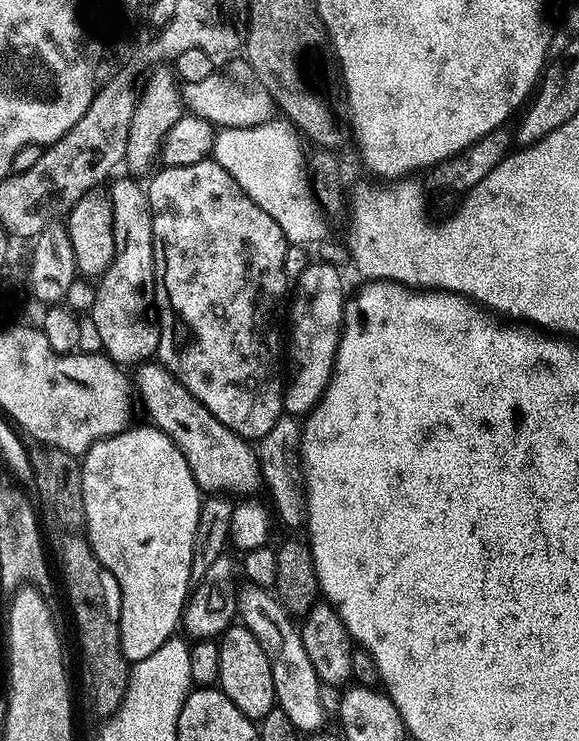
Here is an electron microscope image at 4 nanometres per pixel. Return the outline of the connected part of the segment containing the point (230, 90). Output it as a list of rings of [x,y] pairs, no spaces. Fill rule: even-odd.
[[[246,58],[225,60],[202,82],[190,82],[182,88],[184,107],[191,115],[209,120],[217,129],[253,128],[273,119],[274,105],[270,90],[262,86],[262,78],[254,74],[254,66]]]

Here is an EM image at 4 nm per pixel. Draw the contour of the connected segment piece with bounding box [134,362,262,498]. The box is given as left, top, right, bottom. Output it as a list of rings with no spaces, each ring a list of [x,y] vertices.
[[[145,362],[139,365],[135,372],[134,388],[138,393],[139,403],[140,400],[144,403],[144,408],[148,411],[149,418],[152,419],[149,421],[155,427],[162,429],[180,447],[190,470],[194,474],[196,484],[201,490],[208,494],[223,494],[228,498],[248,498],[256,494],[254,492],[261,491],[260,462],[249,441],[243,440],[241,436],[234,434],[226,426],[222,426],[222,422],[218,422],[218,418],[214,418],[214,414],[210,414],[210,410],[206,410],[206,406],[202,406],[202,402],[198,402],[198,398],[194,398],[194,394],[190,394],[190,390],[186,390],[186,386],[182,386],[182,382],[174,379],[164,369],[163,364]]]

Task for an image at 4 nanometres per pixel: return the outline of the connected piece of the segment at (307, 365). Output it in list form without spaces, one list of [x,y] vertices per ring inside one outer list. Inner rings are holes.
[[[309,263],[308,269],[302,273],[295,285],[296,297],[292,300],[292,381],[287,381],[284,390],[284,410],[293,418],[307,417],[308,413],[316,407],[320,399],[324,397],[326,386],[332,377],[332,371],[336,365],[336,351],[340,334],[344,326],[344,280],[336,273],[332,264]]]

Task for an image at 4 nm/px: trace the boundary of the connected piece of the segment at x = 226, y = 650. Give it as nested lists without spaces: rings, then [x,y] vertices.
[[[236,622],[218,637],[220,653],[218,654],[218,687],[221,692],[246,714],[253,722],[259,722],[276,707],[274,694],[274,674],[270,674],[270,658],[266,658],[266,650],[258,646],[258,638],[250,634],[243,624]]]

